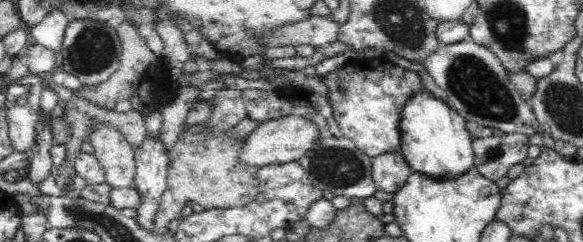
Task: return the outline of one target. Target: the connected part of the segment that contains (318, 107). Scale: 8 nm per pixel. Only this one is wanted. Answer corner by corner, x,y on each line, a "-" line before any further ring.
293,86
290,90
257,90
245,89
241,92
247,117
257,124
275,120
287,115
305,117
319,129
319,140
310,151
305,152
299,164
308,172
313,186
333,192
334,196
347,196
348,198
367,198
373,196
377,187
372,179
372,157
367,156
357,148
357,145
343,134
337,121
333,118
333,107
322,94

